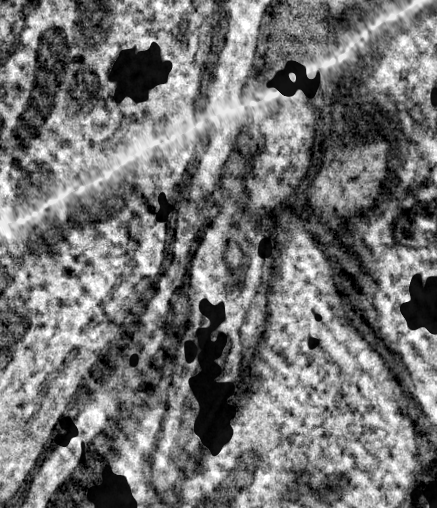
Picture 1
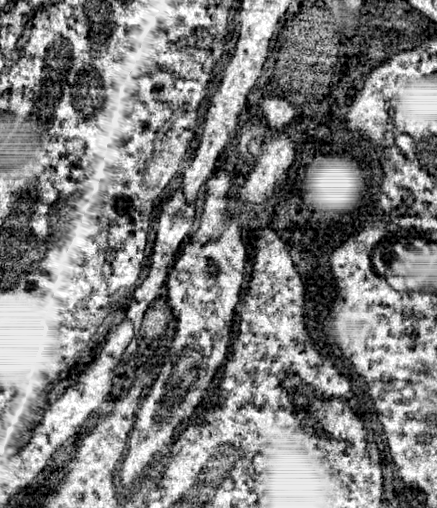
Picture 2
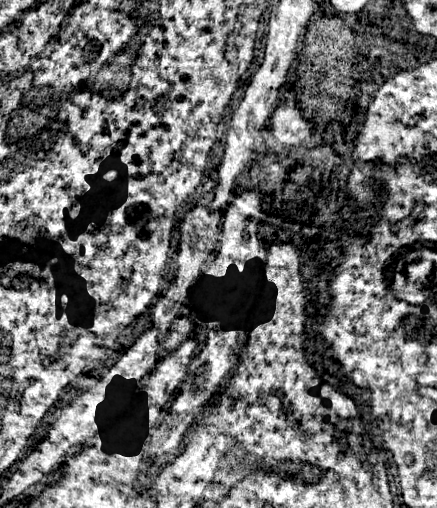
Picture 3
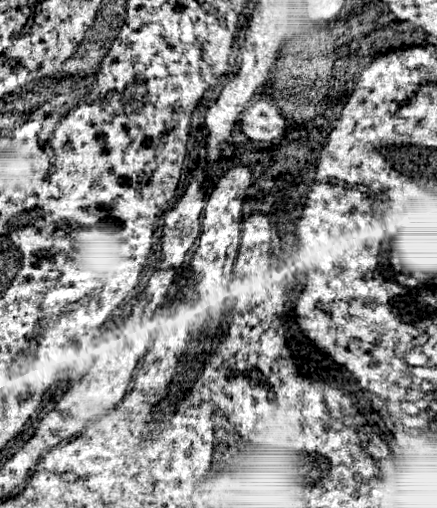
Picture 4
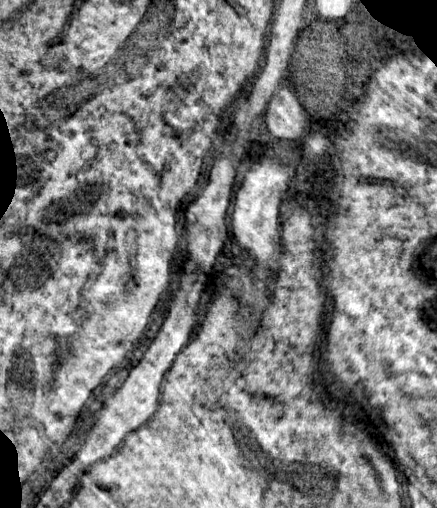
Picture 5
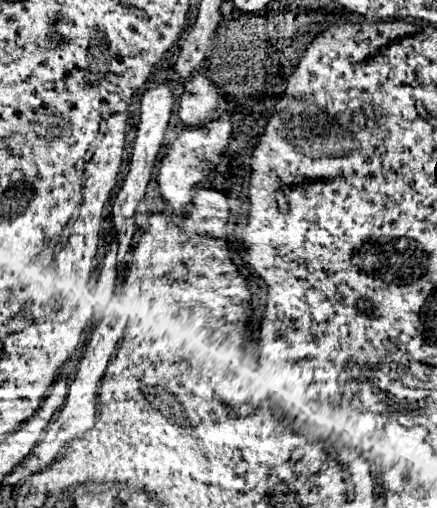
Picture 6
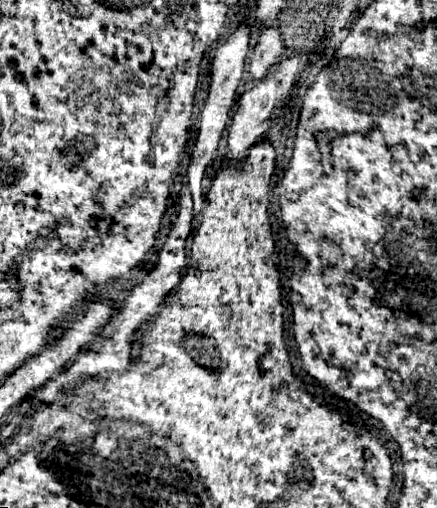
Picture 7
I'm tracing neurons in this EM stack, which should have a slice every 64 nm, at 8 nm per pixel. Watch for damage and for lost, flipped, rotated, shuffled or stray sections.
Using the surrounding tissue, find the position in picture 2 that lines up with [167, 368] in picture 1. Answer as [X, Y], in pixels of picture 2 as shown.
[137, 380]

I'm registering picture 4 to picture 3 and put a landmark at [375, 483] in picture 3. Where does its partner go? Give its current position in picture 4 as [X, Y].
[378, 467]

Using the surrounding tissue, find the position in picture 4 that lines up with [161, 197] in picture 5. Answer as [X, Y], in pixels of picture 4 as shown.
[139, 209]

